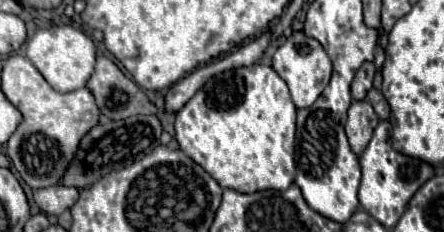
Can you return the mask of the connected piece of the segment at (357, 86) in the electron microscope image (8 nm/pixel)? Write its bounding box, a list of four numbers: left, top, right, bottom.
[352,63,374,99]

